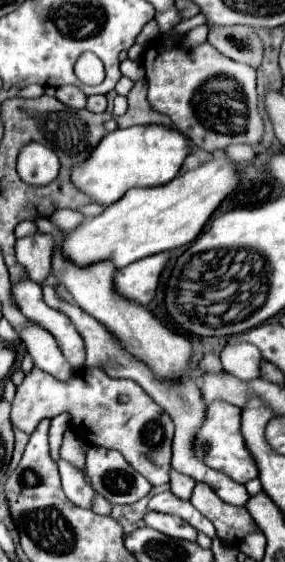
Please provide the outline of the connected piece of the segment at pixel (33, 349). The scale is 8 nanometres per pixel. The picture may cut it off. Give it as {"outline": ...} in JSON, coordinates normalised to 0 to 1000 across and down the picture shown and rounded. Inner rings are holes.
{"outline":[[[105,573],[105,584],[91,584],[84,591],[63,587],[63,594],[70,594],[77,609],[91,609],[91,623],[119,637],[119,651],[182,665],[211,680],[246,676],[253,651],[218,633],[211,619],[204,619],[204,612],[175,591],[161,591],[133,577]]]}

